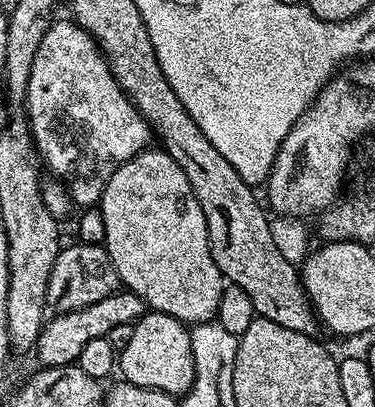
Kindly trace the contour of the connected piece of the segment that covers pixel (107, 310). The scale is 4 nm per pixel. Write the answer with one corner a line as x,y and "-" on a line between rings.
120,290
114,292
109,298
101,298
101,302
93,302
93,306
85,306
81,310
52,315
44,323
39,335
37,345
39,364
48,368
74,365
79,359
81,350
85,350
85,345
93,342
93,338
107,336
109,330
114,330
117,326
134,324
140,316
144,315
144,312
145,305
140,296
126,290

